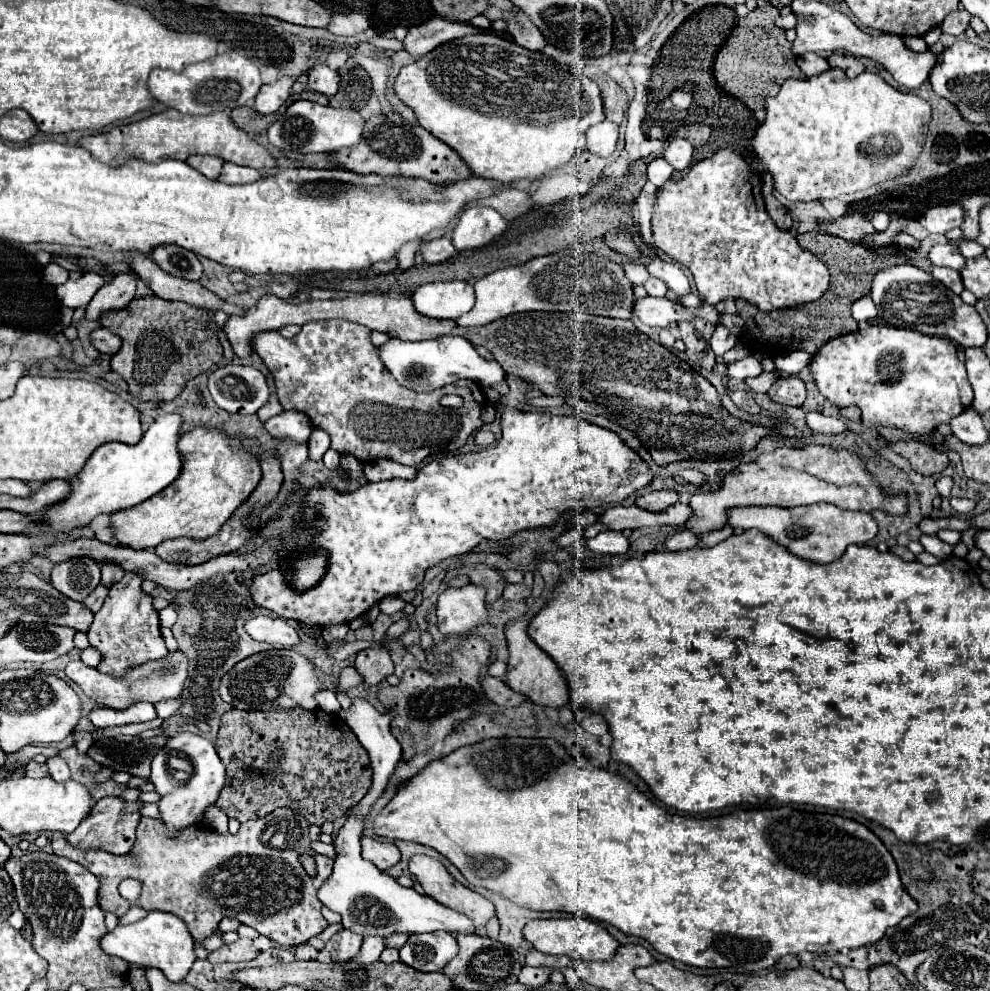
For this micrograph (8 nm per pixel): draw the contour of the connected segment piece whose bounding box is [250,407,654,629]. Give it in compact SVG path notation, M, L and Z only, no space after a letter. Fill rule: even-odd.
M502 407L502 419L500 419L500 427L502 427L502 437L496 445L488 447L488 449L482 449L478 453L464 453L464 455L454 455L454 457L442 457L442 459L436 459L432 463L426 463L422 469L418 469L416 477L414 479L390 479L390 481L378 481L378 483L366 483L362 485L360 489L352 491L352 493L340 493L336 489L332 489L330 485L324 485L324 487L312 487L308 489L304 501L302 501L302 509L304 513L310 517L310 521L304 525L306 529L312 529L314 533L318 535L312 535L310 537L310 547L308 551L314 553L314 551L324 551L326 559L328 559L328 565L326 565L326 573L324 577L312 587L312 589L306 589L306 591L298 591L290 585L290 581L284 577L284 573L280 571L280 567L274 567L272 571L264 573L264 575L256 575L252 577L252 585L250 585L250 595L252 595L252 601L256 607L262 607L262 609L268 609L272 613L276 613L278 617L282 619L294 619L298 623L304 623L304 625L310 625L310 627L322 627L322 629L328 629L332 625L344 625L344 623L350 623L352 619L364 615L366 611L372 609L374 603L382 601L384 597L396 597L398 593L404 593L404 591L412 591L416 589L420 583L422 583L422 577L424 577L424 571L444 559L450 559L450 557L456 557L456 555L462 555L462 553L468 553L472 551L482 539L492 539L492 541L498 541L498 539L506 539L506 537L512 537L514 533L518 531L524 531L524 529L534 529L534 527L552 527L560 521L562 513L570 511L572 509L572 517L576 517L578 513L586 511L586 509L594 509L598 505L604 505L604 503L622 503L624 499L628 499L634 491L640 491L644 485L648 485L654 475L652 475L652 469L648 467L648 463L644 459L640 459L640 455L630 449L614 431L610 429L602 429L594 423L588 423L586 419L582 417L574 417L574 415L552 415L552 413L540 413L540 411L518 411L518 409L510 409L510 407Z

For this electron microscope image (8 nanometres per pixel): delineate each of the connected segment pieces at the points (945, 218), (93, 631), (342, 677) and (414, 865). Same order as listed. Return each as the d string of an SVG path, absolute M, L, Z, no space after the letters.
M950 203L950 205L938 205L938 207L930 207L920 223L930 231L930 233L946 233L954 227L960 227L964 219L964 209L958 203Z
M126 573L124 579L110 589L102 609L94 615L94 621L86 631L88 643L100 649L104 655L102 663L96 667L104 675L122 677L136 665L164 659L168 655L168 649L160 635L158 611L152 607L152 597L140 591L140 583L140 577L134 577L134 573Z
M348 666L344 668L340 675L338 675L338 689L336 689L336 695L338 695L338 701L344 703L344 691L348 691L350 687L356 687L360 685L364 679L358 675L354 666Z
M414 855L410 859L410 873L418 879L418 883L422 885L422 889L424 889L424 893L428 897L432 897L434 901L438 901L438 903L442 903L442 905L446 905L446 907L450 907L450 909L454 909L458 913L464 913L468 919L472 919L472 923L478 929L478 933L482 933L486 923L496 915L494 905L486 897L482 897L476 891L472 891L472 889L464 887L462 883L454 881L438 859L432 859L432 857L426 857L426 855Z

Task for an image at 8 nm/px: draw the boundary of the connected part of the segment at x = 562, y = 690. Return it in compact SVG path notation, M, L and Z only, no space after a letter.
M522 617L512 621L506 627L506 639L508 639L508 669L506 669L506 677L504 683L516 691L528 697L528 701L542 705L542 707L554 707L554 709L562 709L568 705L570 701L570 693L568 693L568 685L564 675L560 673L560 669L556 667L556 663L528 637L526 627L528 627L530 617Z

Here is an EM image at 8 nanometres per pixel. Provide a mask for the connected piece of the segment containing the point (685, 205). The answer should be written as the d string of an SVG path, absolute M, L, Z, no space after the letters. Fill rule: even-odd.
M726 147L716 155L702 159L680 181L666 181L662 193L658 191L652 213L652 231L656 249L690 269L702 301L706 301L710 307L716 307L728 297L742 297L760 311L774 311L816 301L824 295L830 283L828 267L810 251L800 249L790 231L782 231L770 221L760 191L760 177L748 167L738 147Z

